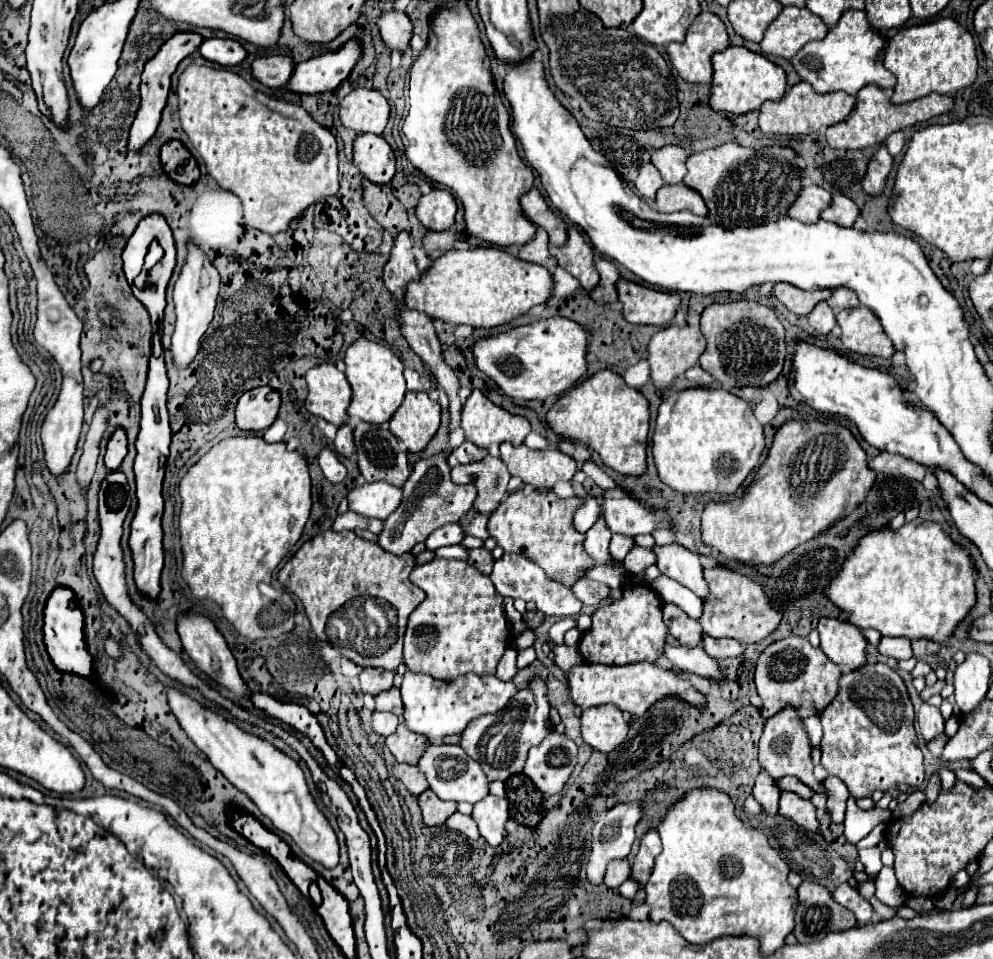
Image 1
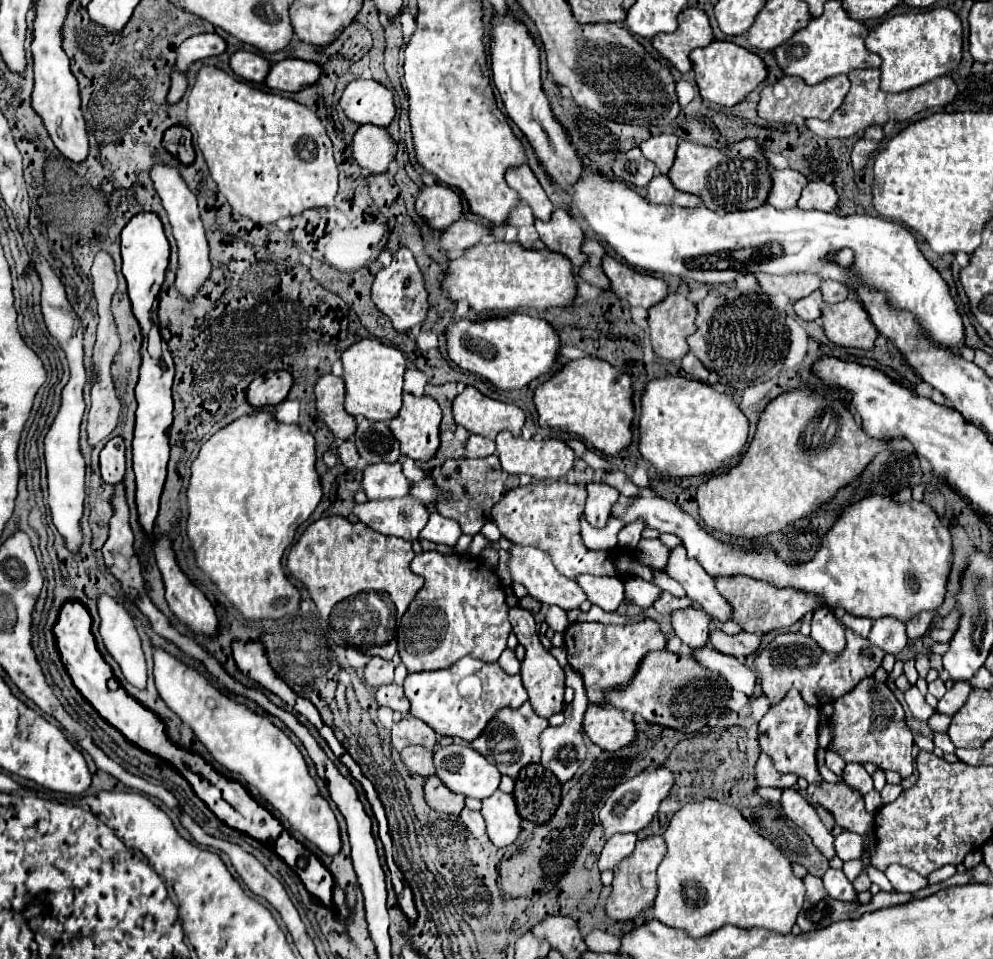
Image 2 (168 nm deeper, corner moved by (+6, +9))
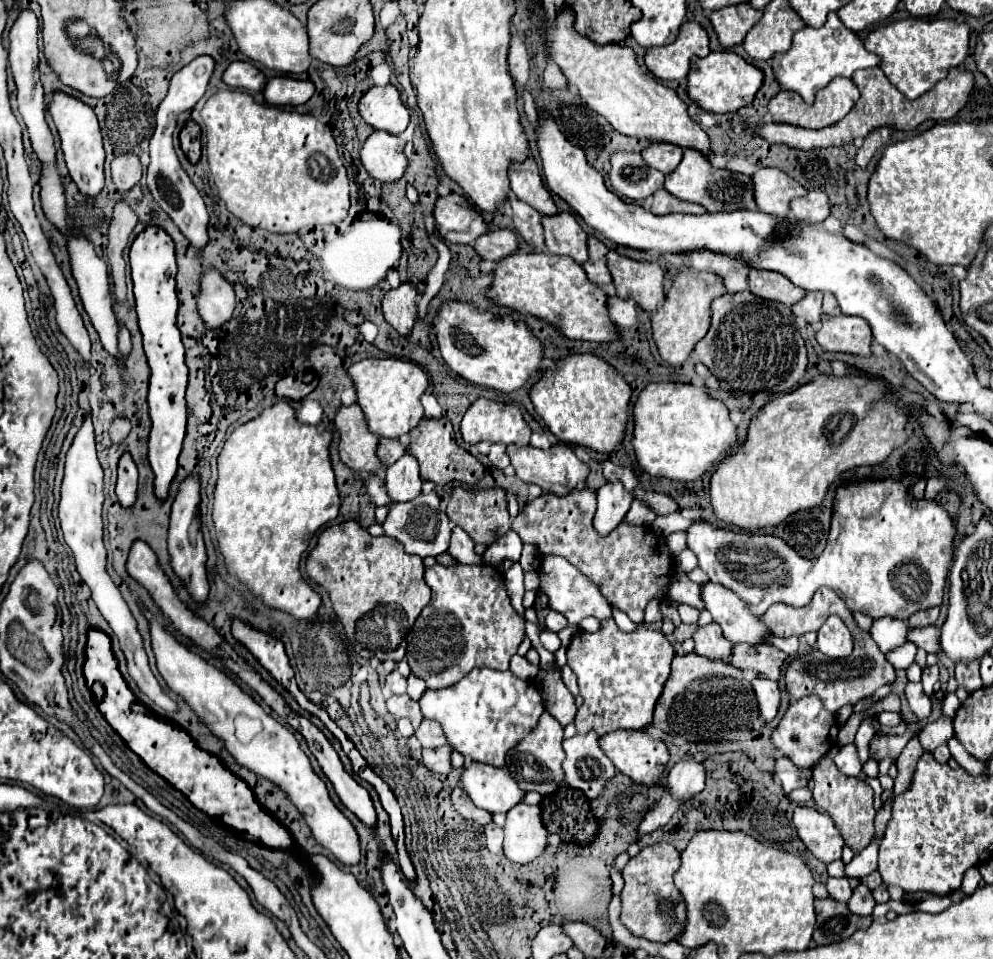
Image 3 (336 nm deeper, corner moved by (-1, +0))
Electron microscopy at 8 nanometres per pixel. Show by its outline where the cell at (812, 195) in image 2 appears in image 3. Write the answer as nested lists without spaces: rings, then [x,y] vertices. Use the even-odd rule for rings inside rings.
[[[809,191],[803,199],[793,199],[791,201],[791,213],[797,221],[819,225],[831,213],[829,197],[823,191]]]

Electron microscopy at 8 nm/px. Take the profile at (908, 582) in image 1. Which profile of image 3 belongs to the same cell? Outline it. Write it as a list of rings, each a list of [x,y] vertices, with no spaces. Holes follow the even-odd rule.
[[[863,481],[839,487],[835,495],[833,521],[827,537],[825,551],[817,559],[803,559],[783,539],[773,535],[743,535],[725,529],[715,529],[709,523],[693,523],[687,529],[687,547],[699,559],[699,567],[709,575],[711,583],[729,587],[741,601],[749,605],[755,615],[765,613],[773,603],[787,603],[803,607],[811,601],[813,593],[821,587],[833,589],[849,607],[851,613],[861,611],[877,619],[871,627],[871,637],[883,653],[889,653],[905,645],[909,625],[905,619],[917,611],[939,607],[947,581],[947,571],[953,559],[955,527],[951,517],[935,501],[913,499],[911,493],[899,481]]]

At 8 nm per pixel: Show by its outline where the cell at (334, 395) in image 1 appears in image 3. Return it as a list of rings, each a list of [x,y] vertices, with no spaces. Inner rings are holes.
[[[357,403],[341,405],[335,413],[333,425],[341,439],[339,441],[341,461],[363,475],[375,473],[379,465],[375,455],[379,437],[367,429],[361,407]]]

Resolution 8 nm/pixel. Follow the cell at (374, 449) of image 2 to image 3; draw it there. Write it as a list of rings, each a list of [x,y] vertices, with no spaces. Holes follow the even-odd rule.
[[[381,437],[379,445],[377,445],[377,457],[381,461],[383,467],[389,467],[391,463],[395,463],[401,455],[405,455],[405,447],[397,441],[397,439],[387,439]]]

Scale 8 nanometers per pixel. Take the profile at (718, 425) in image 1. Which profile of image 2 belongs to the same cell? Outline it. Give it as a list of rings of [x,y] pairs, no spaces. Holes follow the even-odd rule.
[[[668,376],[650,380],[642,390],[640,440],[638,450],[660,474],[696,476],[714,474],[718,468],[730,468],[748,440],[748,420],[738,404],[712,386],[684,378]]]

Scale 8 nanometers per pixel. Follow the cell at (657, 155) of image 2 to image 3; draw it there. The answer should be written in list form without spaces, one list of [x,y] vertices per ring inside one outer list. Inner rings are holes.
[[[653,143],[647,149],[643,149],[641,155],[649,167],[669,175],[681,163],[683,149],[677,147],[675,143]]]

